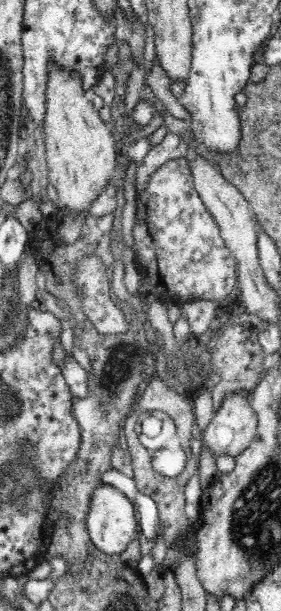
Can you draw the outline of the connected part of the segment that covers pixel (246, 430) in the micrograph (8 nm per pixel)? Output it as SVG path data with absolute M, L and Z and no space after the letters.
M248 393L226 395L217 412L201 434L201 443L213 454L238 457L250 445L257 430L257 417L248 400Z

